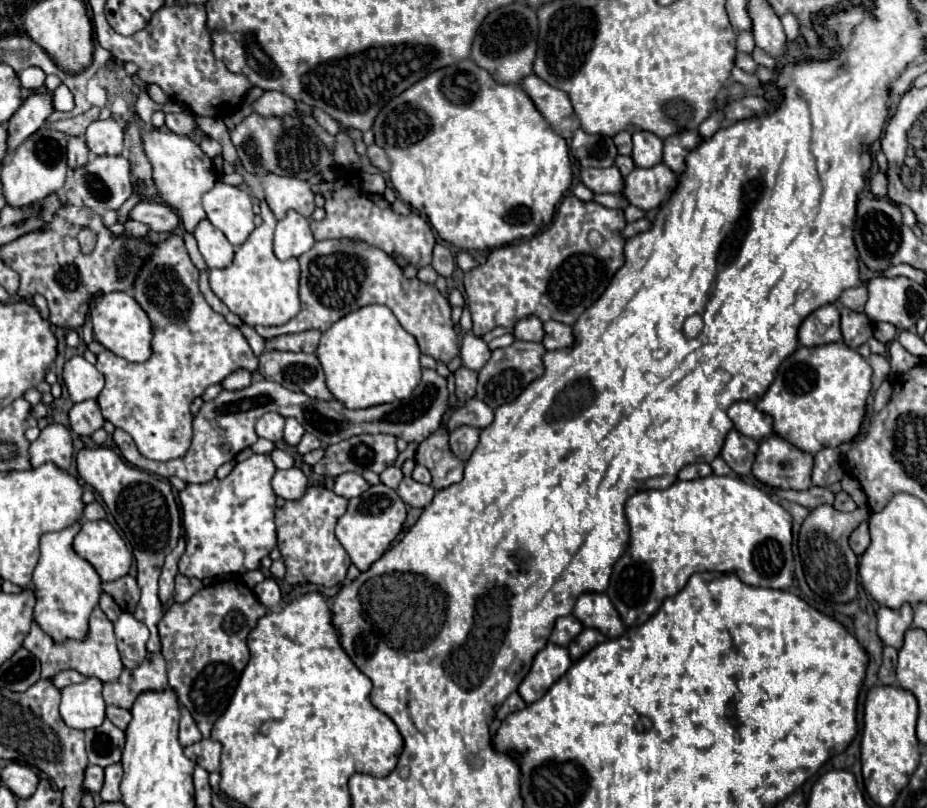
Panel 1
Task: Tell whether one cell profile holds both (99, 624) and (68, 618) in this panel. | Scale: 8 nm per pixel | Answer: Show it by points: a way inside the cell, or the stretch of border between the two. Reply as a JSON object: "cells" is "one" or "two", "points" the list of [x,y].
{"cells":"two","points":[[34,620],[56,642],[63,642],[69,639],[83,640],[89,628],[91,613],[95,607],[99,607]]}

